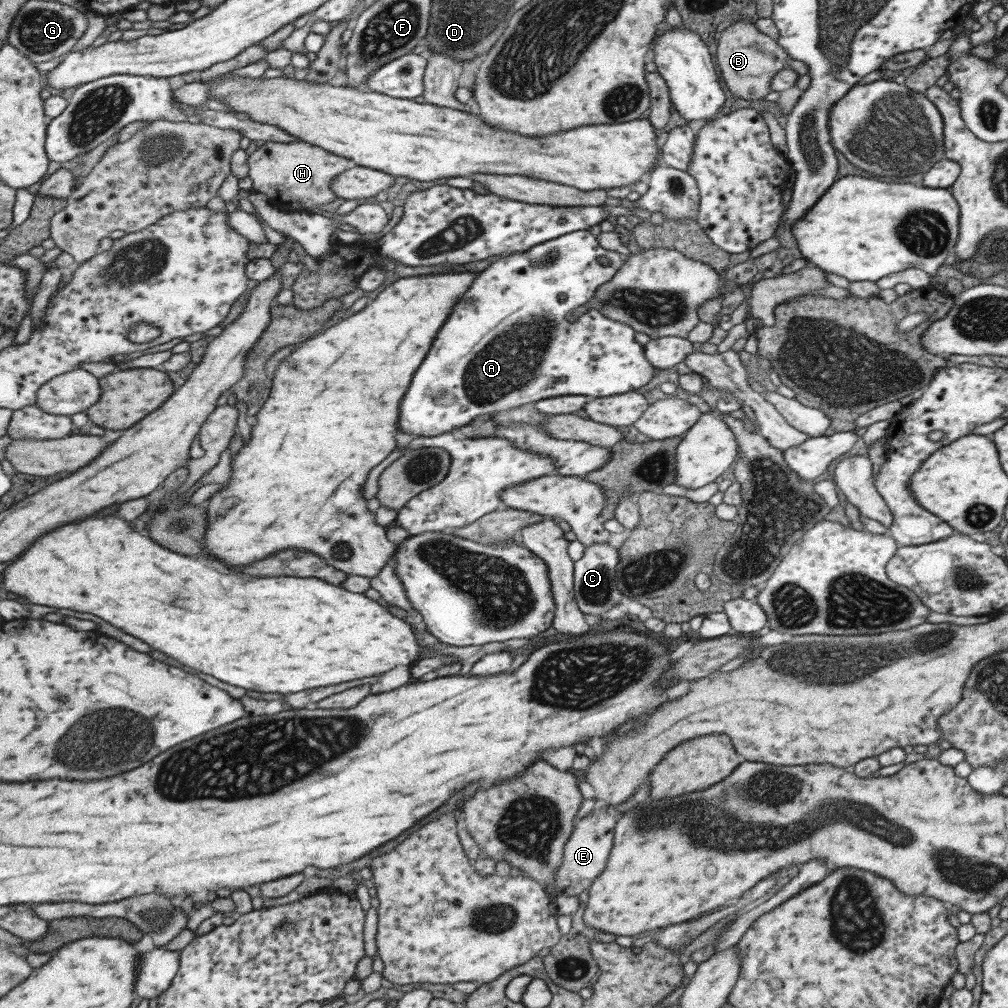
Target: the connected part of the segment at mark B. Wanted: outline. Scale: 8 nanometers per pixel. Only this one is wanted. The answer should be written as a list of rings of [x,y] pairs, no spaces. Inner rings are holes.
[[[736,21],[721,31],[714,63],[723,87],[742,99],[744,103],[752,103],[762,100],[772,91],[771,79],[777,72],[788,66],[790,59],[776,40],[765,36],[747,21]]]

